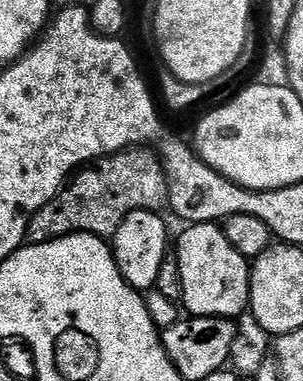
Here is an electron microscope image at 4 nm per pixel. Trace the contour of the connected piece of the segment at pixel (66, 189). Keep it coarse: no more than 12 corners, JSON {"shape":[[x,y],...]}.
{"shape":[[129,146],[77,171],[28,222],[29,244],[111,238],[167,205],[159,155]]}

